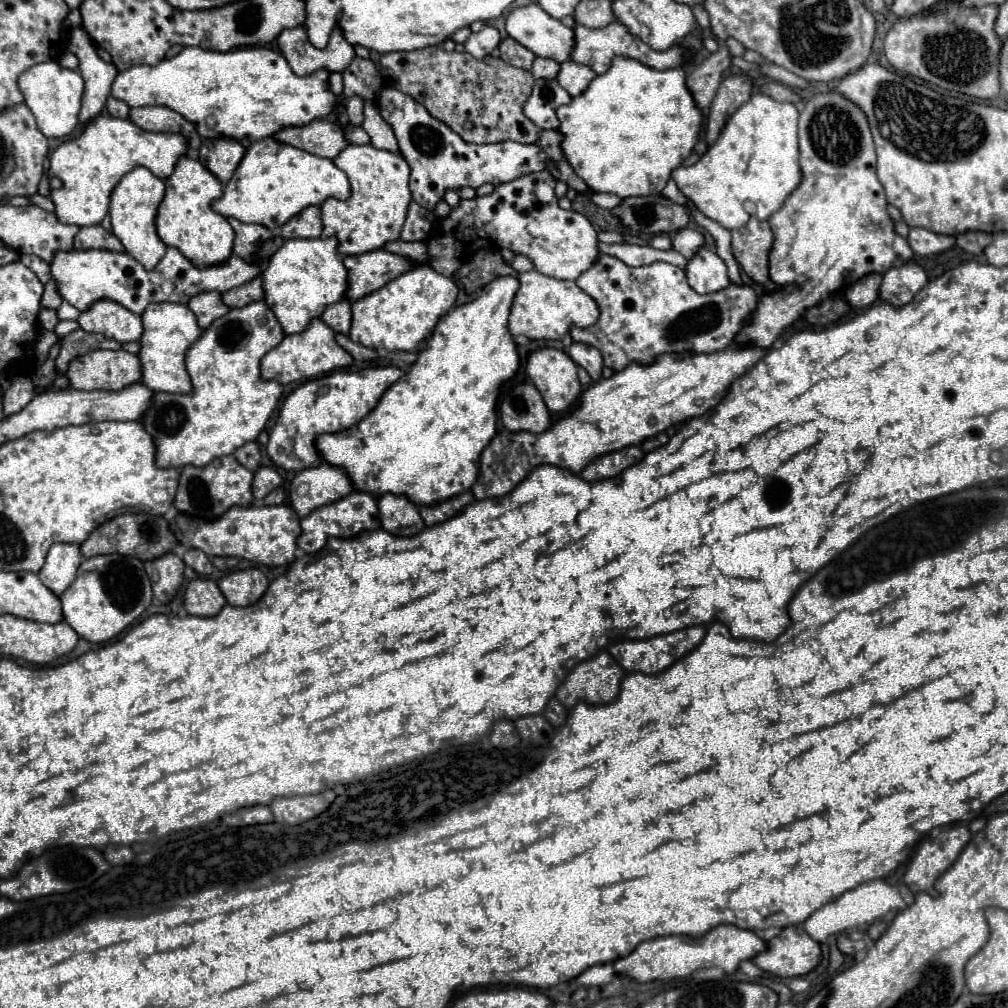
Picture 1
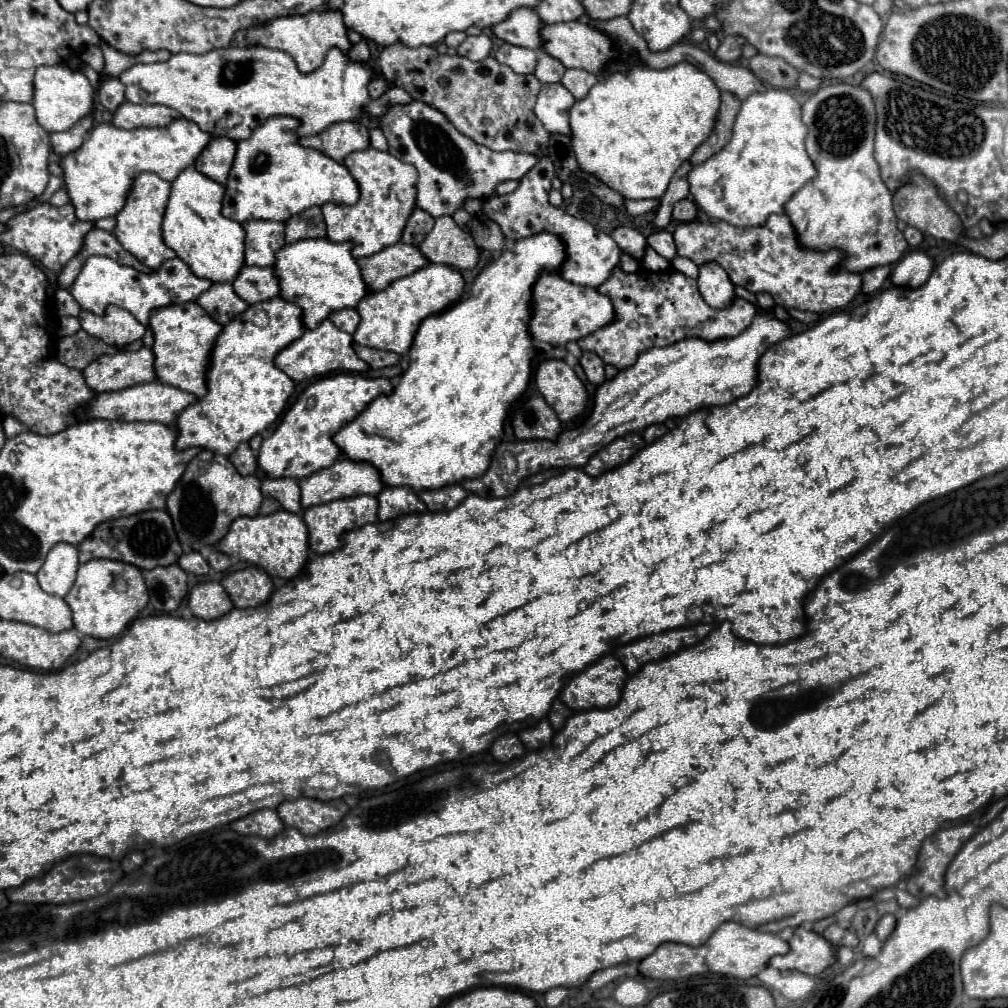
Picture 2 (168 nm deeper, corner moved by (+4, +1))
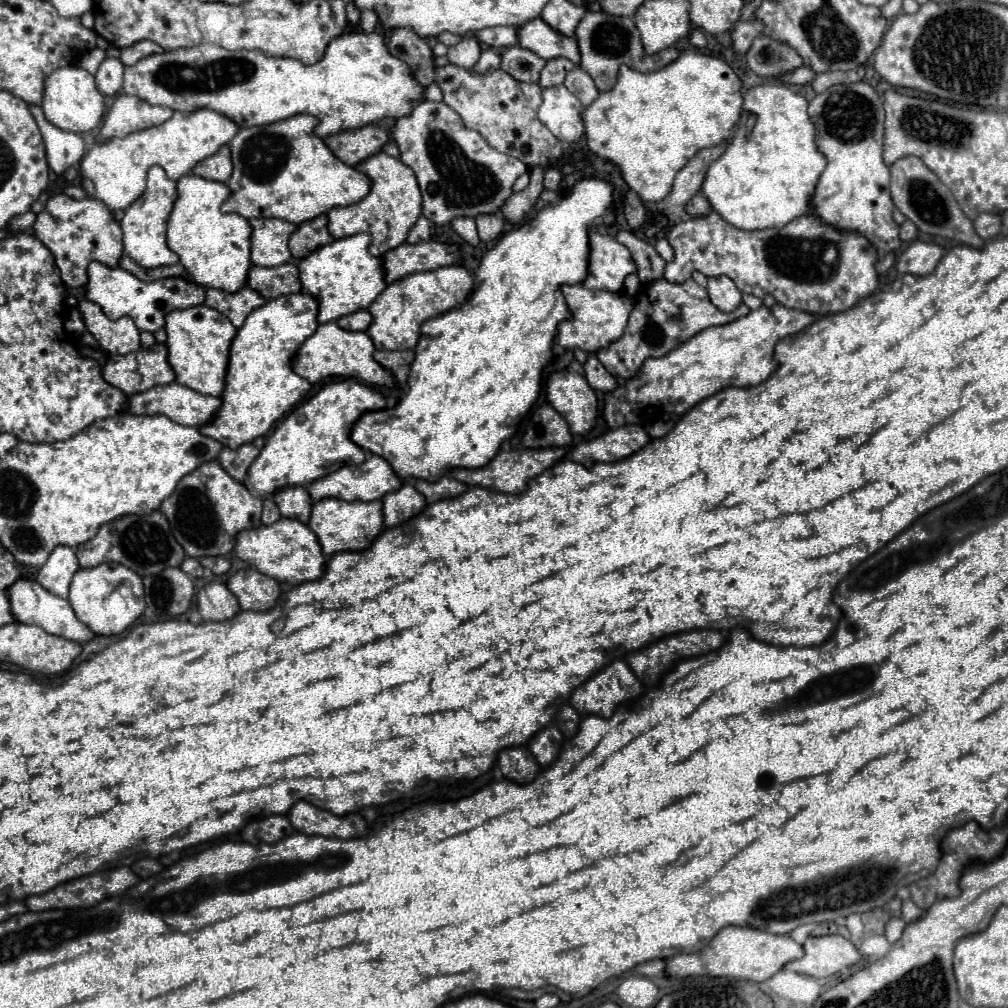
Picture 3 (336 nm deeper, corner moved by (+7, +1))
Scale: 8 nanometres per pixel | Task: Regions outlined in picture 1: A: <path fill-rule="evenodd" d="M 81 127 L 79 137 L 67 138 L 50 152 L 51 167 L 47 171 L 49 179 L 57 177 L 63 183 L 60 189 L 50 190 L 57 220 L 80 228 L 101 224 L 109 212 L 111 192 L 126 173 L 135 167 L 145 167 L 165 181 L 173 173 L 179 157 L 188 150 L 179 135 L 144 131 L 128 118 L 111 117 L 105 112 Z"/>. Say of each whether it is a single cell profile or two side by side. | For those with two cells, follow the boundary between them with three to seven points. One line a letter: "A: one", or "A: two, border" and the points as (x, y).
A: one

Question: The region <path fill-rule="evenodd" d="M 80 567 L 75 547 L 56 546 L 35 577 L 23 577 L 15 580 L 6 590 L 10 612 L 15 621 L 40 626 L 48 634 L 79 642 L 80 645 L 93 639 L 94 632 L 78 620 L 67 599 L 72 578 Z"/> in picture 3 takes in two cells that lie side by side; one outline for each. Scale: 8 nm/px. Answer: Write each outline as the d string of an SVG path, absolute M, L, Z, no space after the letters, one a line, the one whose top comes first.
M56 546L44 566L35 574L35 580L48 592L67 599L72 578L80 567L75 547Z
M35 577L18 578L8 587L6 592L10 612L15 621L21 622L21 624L40 626L48 634L79 642L80 645L95 637L94 632L78 620L72 606L68 603L68 599L60 598L60 596L48 592L48 590L40 586L39 582L36 582Z

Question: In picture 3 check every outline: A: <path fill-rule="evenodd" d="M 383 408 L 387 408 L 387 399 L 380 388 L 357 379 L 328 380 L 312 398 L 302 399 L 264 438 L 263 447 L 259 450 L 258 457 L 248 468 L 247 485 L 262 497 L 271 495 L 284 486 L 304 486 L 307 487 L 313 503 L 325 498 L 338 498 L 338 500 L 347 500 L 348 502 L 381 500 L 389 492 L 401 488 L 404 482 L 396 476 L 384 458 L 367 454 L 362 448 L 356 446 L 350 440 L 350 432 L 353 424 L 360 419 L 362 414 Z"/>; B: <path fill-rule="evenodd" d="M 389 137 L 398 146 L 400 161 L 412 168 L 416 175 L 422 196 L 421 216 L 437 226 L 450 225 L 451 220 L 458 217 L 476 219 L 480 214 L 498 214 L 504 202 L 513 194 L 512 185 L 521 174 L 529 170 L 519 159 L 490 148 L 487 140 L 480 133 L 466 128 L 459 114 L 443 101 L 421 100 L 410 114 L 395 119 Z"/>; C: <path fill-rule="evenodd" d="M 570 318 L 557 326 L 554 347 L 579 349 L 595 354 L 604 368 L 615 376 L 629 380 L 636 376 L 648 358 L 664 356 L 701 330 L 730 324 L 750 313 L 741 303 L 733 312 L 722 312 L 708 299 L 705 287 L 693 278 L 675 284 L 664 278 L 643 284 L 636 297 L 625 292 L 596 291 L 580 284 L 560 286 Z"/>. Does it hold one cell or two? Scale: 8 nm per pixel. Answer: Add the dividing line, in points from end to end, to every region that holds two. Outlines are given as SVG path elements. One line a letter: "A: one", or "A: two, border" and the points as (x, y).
A: two, border (368, 454), (360, 463), (342, 465), (334, 471), (315, 479), (307, 487)
B: one
C: two, border (635, 297), (622, 333), (608, 345), (594, 353)

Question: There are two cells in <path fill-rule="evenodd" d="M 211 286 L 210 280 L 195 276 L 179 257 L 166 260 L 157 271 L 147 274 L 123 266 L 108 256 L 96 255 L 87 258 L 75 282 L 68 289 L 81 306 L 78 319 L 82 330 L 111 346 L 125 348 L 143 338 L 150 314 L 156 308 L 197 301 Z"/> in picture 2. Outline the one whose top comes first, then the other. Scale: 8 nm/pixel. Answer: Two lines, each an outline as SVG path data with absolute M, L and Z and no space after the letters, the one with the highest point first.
M96 255L87 258L75 282L68 289L81 309L103 316L107 307L113 305L124 308L143 326L148 327L150 314L156 308L197 301L197 298L211 286L210 280L195 276L179 257L166 260L157 271L147 274L130 266L123 266L108 256Z
M113 305L107 307L103 316L82 309L78 319L82 330L117 348L125 348L142 339L146 331L146 327L130 312Z

